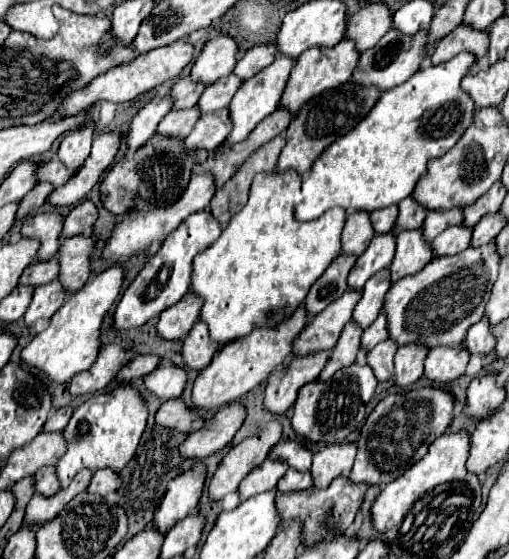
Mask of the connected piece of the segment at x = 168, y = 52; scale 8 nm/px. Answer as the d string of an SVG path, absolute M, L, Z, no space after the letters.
M178 40L170 46L164 48L156 48L148 54L136 54L136 58L132 62L126 62L124 66L114 66L112 70L100 74L98 78L94 78L88 86L84 86L84 90L76 90L76 94L68 94L68 98L64 98L64 104L60 104L60 110L52 116L52 118L68 118L68 116L76 116L80 112L84 112L86 108L90 108L96 102L128 102L134 100L138 94L144 94L148 90L152 90L154 86L176 78L182 68L192 60L192 52L194 48L186 42L186 40Z

